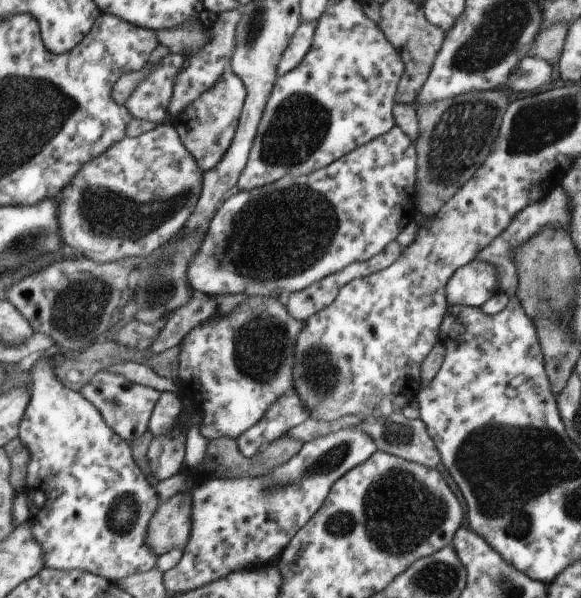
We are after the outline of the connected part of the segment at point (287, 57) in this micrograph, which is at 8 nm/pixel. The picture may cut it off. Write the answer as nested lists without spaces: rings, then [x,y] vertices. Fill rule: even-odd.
[[[318,20],[301,23],[298,29],[296,29],[290,44],[286,47],[284,53],[282,53],[278,63],[278,68],[276,69],[277,77],[294,70],[304,60],[304,57],[310,51],[310,47],[312,47],[316,27],[318,27]]]

